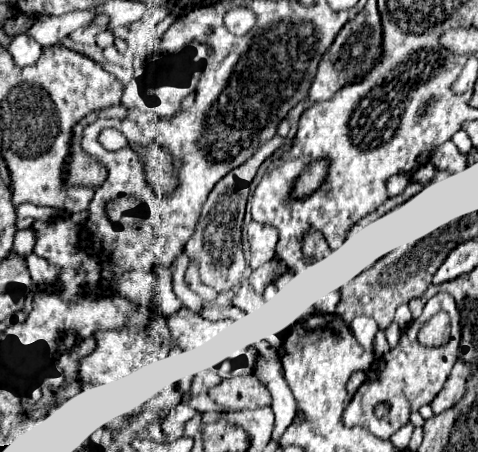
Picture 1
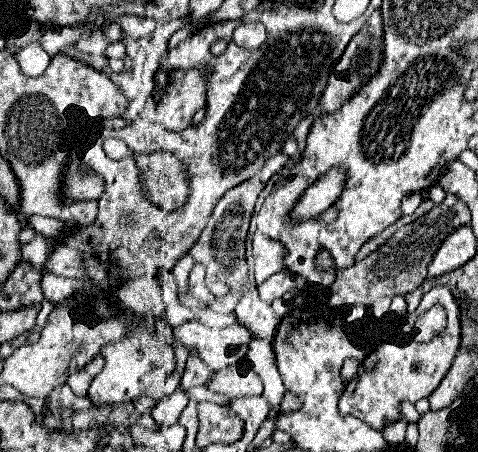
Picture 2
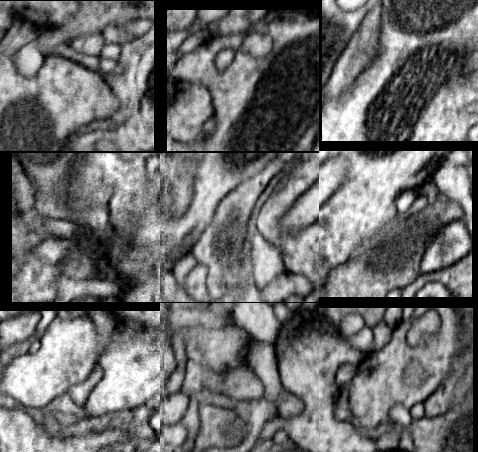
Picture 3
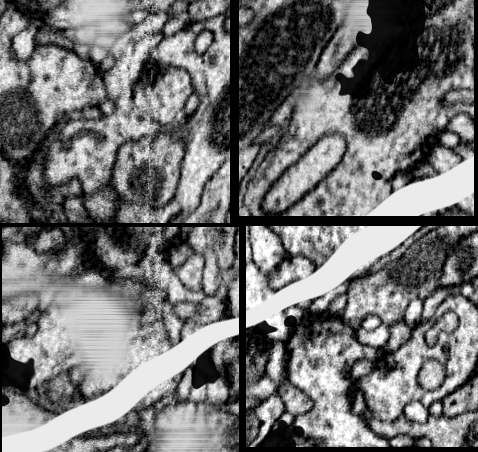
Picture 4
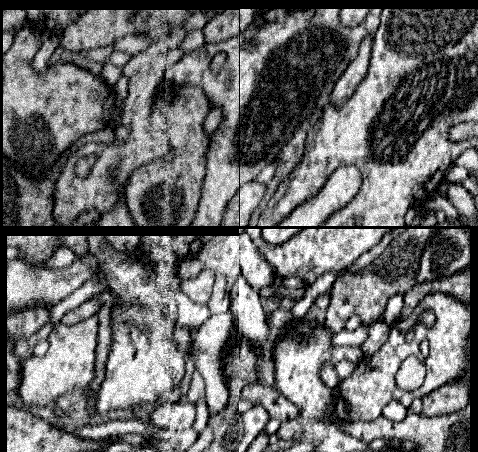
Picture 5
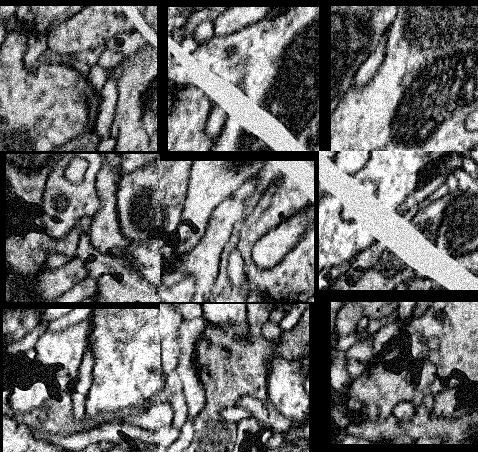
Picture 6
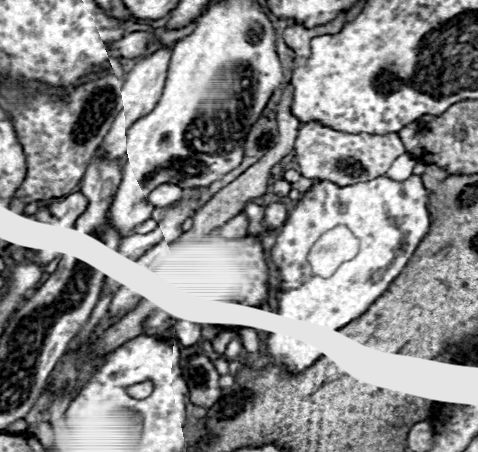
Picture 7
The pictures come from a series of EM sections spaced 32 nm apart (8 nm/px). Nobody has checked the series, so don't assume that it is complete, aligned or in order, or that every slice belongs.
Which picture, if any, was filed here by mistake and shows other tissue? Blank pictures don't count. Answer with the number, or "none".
7

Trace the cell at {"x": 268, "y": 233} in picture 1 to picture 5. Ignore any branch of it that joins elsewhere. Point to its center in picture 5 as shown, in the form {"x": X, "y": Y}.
{"x": 257, "y": 273}

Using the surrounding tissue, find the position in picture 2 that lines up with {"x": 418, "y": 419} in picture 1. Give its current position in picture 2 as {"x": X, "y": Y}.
{"x": 414, "y": 413}

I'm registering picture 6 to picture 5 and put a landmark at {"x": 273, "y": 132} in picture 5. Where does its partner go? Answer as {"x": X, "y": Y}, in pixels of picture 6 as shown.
{"x": 288, "y": 121}

